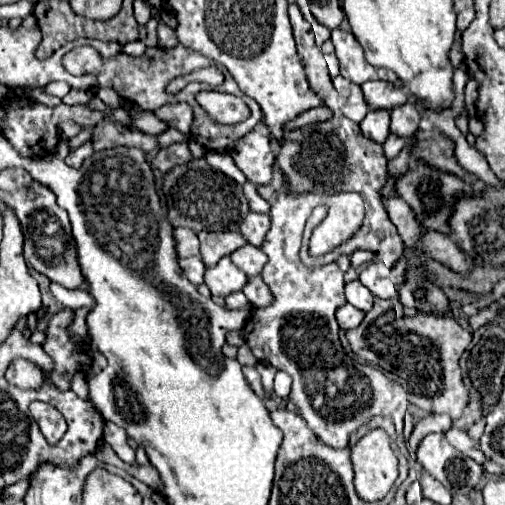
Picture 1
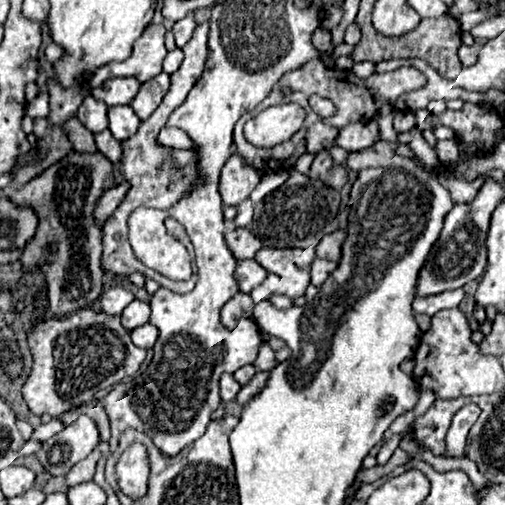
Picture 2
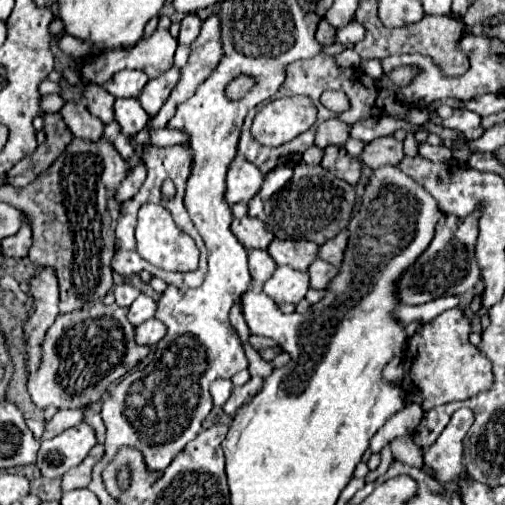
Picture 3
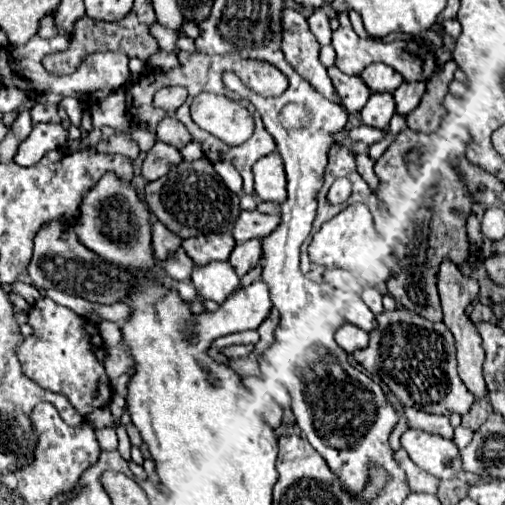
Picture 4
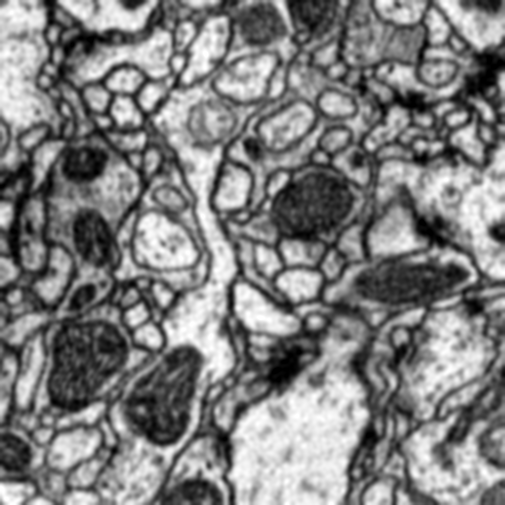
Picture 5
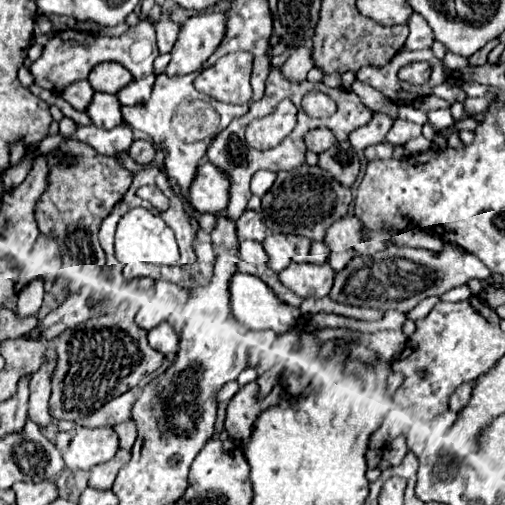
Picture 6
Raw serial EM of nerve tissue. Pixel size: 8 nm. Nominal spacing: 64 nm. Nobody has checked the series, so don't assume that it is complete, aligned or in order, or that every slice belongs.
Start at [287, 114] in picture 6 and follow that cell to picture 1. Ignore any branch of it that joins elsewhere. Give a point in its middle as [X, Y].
[229, 110]

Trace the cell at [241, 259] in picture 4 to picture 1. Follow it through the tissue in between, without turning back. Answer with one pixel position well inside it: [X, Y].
[251, 260]

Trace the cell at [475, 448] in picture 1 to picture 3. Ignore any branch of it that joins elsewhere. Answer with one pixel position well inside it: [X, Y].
[65, 420]

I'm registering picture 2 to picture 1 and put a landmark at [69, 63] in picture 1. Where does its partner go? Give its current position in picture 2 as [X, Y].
[425, 80]

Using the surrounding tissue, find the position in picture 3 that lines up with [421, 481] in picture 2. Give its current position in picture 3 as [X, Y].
[413, 487]

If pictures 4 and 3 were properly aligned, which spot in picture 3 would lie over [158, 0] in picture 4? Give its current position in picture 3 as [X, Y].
[349, 4]

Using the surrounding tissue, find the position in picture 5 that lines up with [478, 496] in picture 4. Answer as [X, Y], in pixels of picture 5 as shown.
[23, 492]

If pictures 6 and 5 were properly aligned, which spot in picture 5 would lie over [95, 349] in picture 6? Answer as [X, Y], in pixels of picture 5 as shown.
[79, 348]

